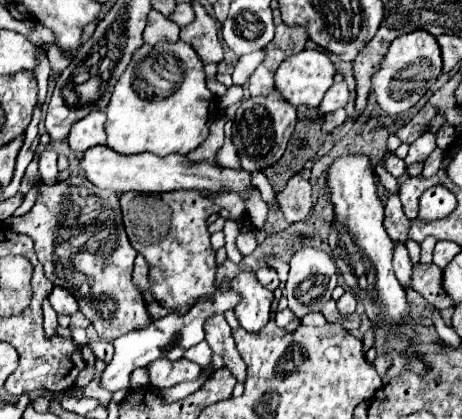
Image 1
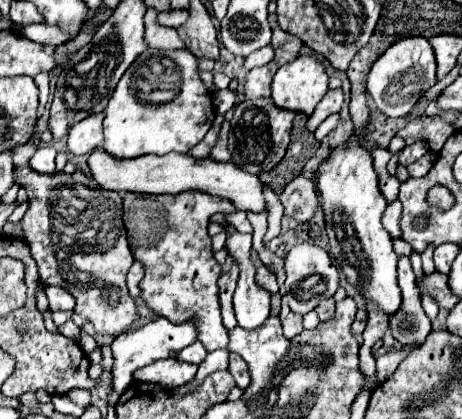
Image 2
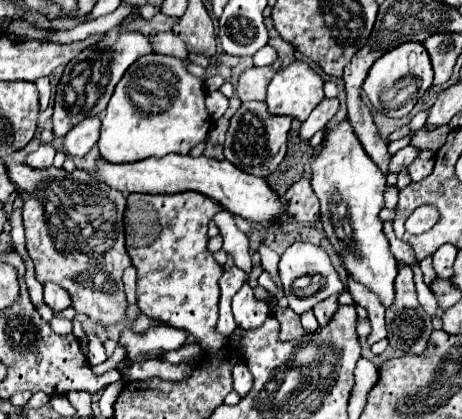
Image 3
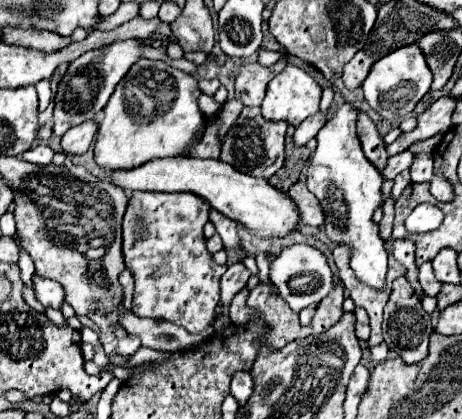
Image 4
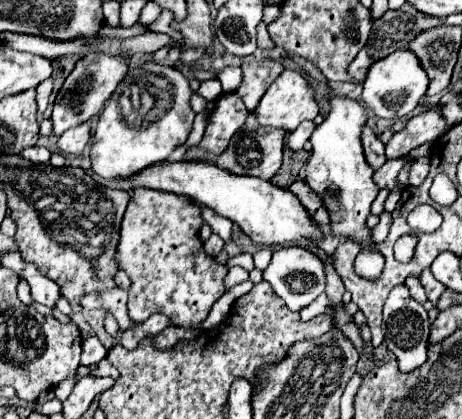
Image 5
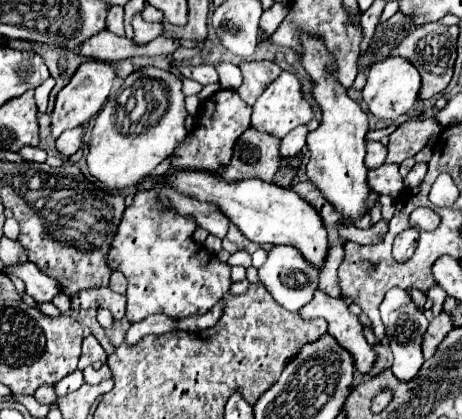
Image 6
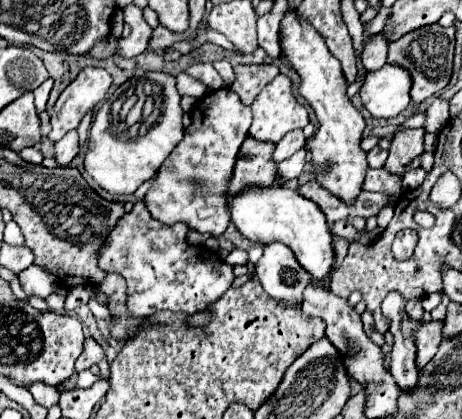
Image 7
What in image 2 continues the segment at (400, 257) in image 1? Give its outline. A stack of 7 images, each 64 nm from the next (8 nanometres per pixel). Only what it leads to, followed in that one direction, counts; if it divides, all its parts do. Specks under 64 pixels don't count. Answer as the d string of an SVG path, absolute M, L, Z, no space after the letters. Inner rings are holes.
M410 258L398 260L398 286L402 292L400 312L390 316L392 338L402 344L422 344L430 334L430 318L424 314L420 306L420 290L414 280L414 272L410 266Z

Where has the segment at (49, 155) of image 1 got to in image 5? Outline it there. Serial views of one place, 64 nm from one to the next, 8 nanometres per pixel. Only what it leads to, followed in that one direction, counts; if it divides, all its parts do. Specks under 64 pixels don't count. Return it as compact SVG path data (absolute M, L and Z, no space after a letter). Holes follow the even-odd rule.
M32 146L32 148L24 148L24 152L20 152L22 158L30 160L30 162L36 162L36 164L48 164L50 160L50 152L42 146Z

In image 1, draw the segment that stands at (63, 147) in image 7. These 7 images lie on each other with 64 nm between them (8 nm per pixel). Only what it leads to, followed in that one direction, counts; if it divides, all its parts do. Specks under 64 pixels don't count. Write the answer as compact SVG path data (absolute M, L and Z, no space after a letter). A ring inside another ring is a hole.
M102 110L90 112L86 118L78 120L70 134L68 134L68 144L74 152L86 152L92 146L106 144L106 132L104 132L104 122L106 114Z

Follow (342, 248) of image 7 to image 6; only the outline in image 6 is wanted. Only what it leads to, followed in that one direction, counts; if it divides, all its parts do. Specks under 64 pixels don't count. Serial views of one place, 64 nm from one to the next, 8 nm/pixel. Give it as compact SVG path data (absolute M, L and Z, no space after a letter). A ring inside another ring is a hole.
M342 245L330 247L328 256L320 270L318 288L332 297L341 297L338 286L337 269L344 258L344 249Z

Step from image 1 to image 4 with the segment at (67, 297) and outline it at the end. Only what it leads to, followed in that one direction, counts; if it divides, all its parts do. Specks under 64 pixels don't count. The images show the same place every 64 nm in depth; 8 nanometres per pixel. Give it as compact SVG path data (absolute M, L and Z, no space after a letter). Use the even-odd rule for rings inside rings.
M34 274L32 284L34 284L34 296L44 308L60 308L60 304L64 302L64 288L58 282Z

